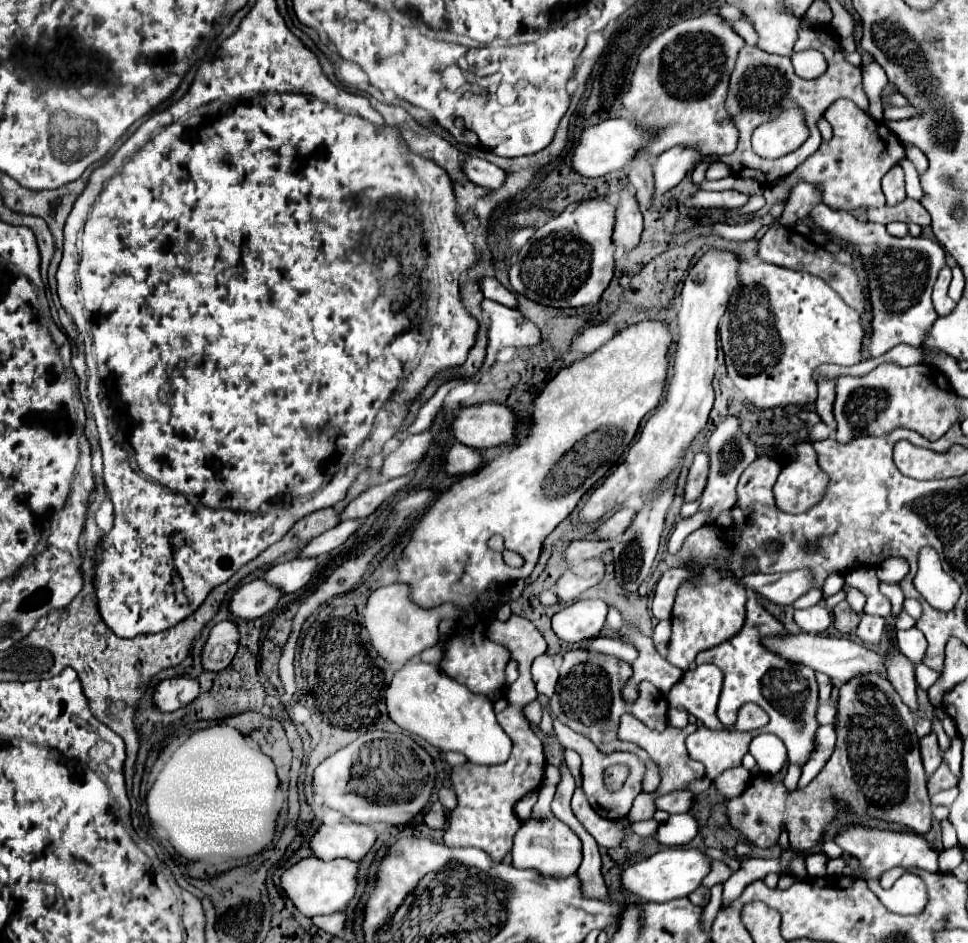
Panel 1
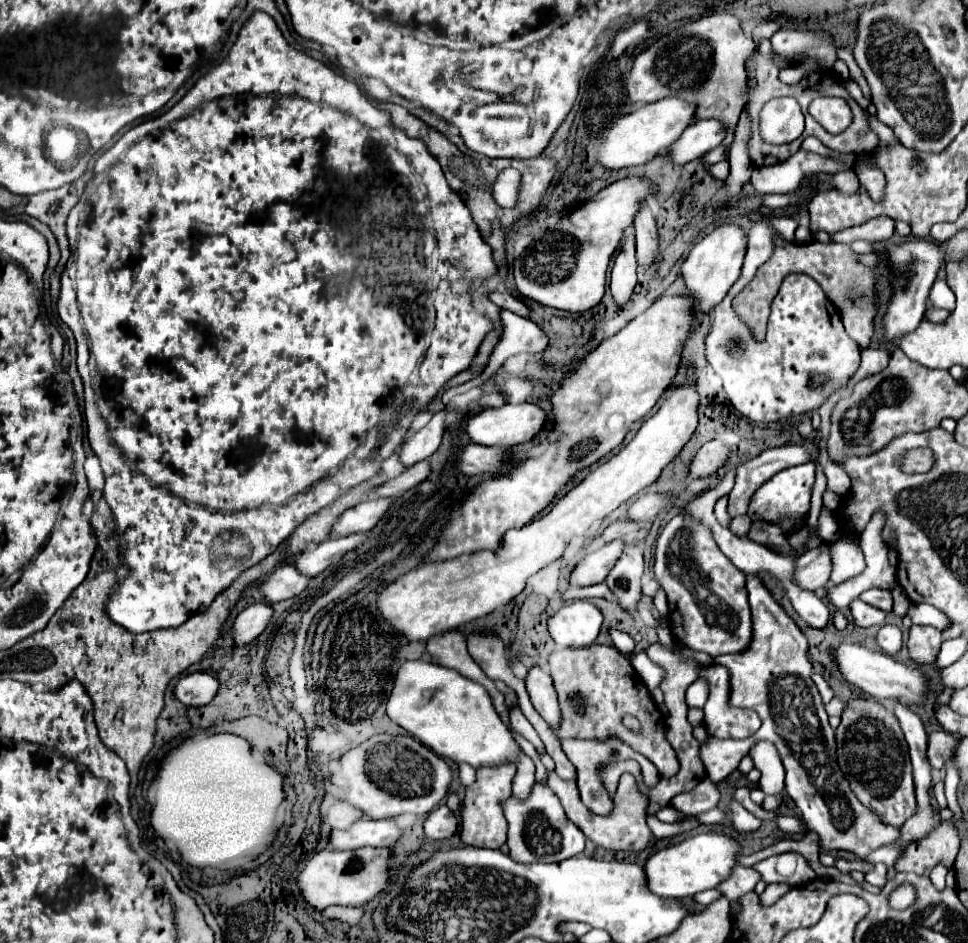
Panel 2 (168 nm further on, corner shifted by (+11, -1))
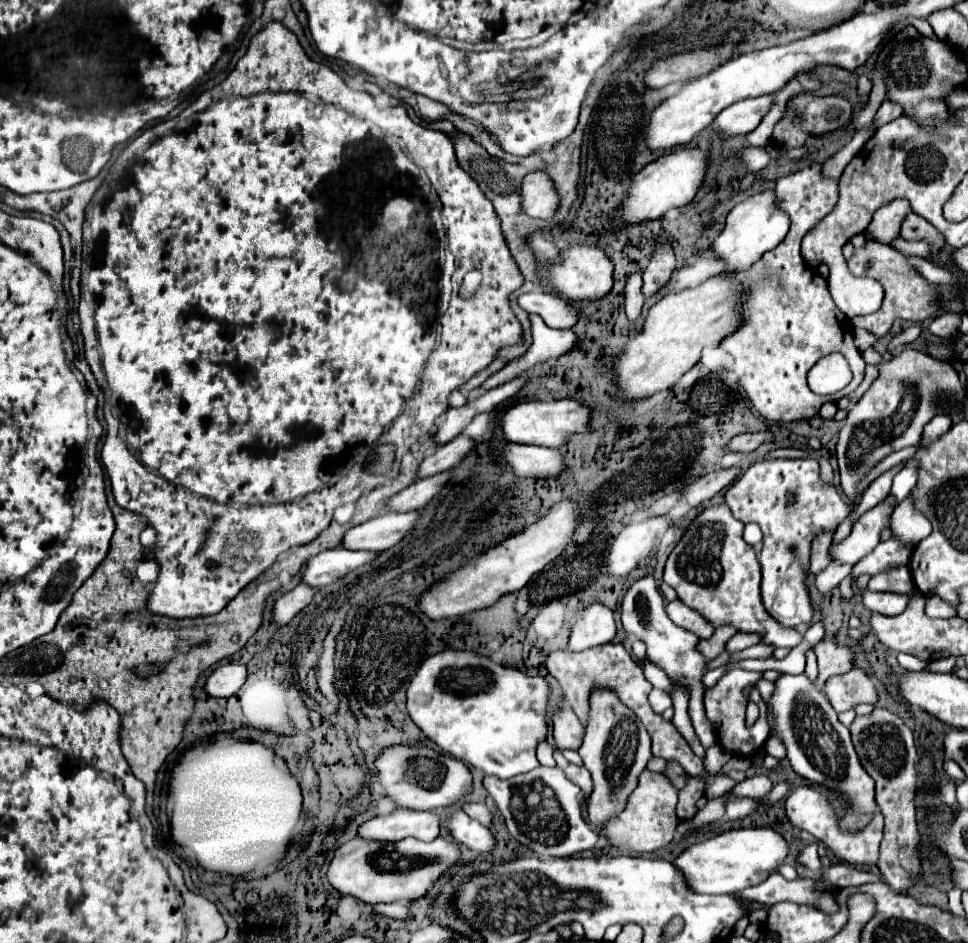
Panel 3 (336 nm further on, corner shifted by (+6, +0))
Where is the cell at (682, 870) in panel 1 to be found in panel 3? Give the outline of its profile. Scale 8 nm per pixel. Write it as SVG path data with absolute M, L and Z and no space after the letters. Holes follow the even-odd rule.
M751 827L751 829L725 831L701 843L695 843L675 859L675 865L683 871L693 891L709 895L723 895L723 893L735 895L747 887L763 883L771 873L777 871L779 865L783 865L787 855L789 845L781 833L769 827Z

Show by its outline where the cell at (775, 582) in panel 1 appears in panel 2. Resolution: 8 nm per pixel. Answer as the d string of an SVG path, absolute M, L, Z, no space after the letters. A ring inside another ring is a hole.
M822 546L818 550L806 552L800 556L794 564L792 582L802 588L816 592L818 588L824 588L830 580L830 560L828 560L828 546Z

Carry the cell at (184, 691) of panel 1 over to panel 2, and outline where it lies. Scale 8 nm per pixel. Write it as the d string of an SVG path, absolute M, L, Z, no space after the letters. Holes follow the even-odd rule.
M194 672L178 680L174 686L174 696L184 706L204 706L214 698L218 686L220 684L214 676L206 672Z

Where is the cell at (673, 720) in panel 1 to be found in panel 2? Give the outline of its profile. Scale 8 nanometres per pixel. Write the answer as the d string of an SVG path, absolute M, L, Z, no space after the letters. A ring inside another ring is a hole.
M696 680L686 690L686 706L688 708L702 708L706 696L708 696L708 686L704 684L704 680Z

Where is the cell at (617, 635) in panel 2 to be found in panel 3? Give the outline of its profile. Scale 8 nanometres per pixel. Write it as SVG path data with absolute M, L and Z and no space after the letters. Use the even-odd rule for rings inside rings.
M647 659L643 661L643 671L645 671L645 677L653 683L653 687L659 687L661 691L665 691L665 693L673 693L673 683L671 683L671 679L665 675L665 671L659 671L657 667L653 667Z

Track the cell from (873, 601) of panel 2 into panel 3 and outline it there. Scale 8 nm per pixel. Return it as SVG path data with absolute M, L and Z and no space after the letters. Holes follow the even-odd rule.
M895 567L889 571L883 571L879 575L873 575L869 579L869 591L893 591L893 593L911 593L915 583L909 567Z

